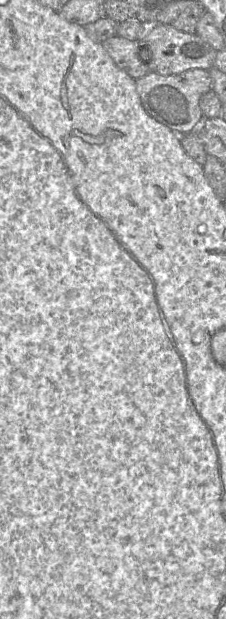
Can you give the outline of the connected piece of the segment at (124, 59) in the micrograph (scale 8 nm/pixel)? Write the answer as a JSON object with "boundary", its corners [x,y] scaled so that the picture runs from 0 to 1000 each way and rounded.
{"boundary":[[[509,57],[447,71],[504,102],[593,129],[664,116],[650,86],[633,87],[637,100],[615,95],[615,65],[571,65]]]}

